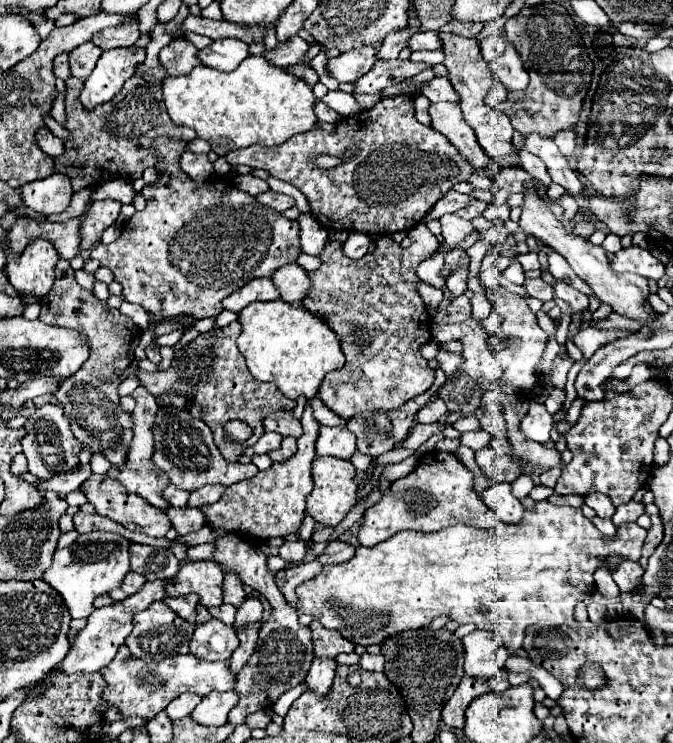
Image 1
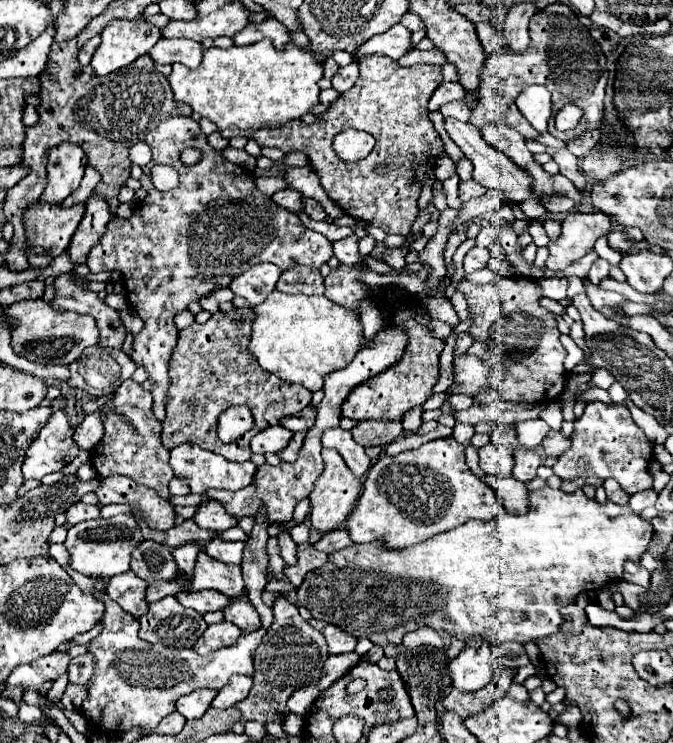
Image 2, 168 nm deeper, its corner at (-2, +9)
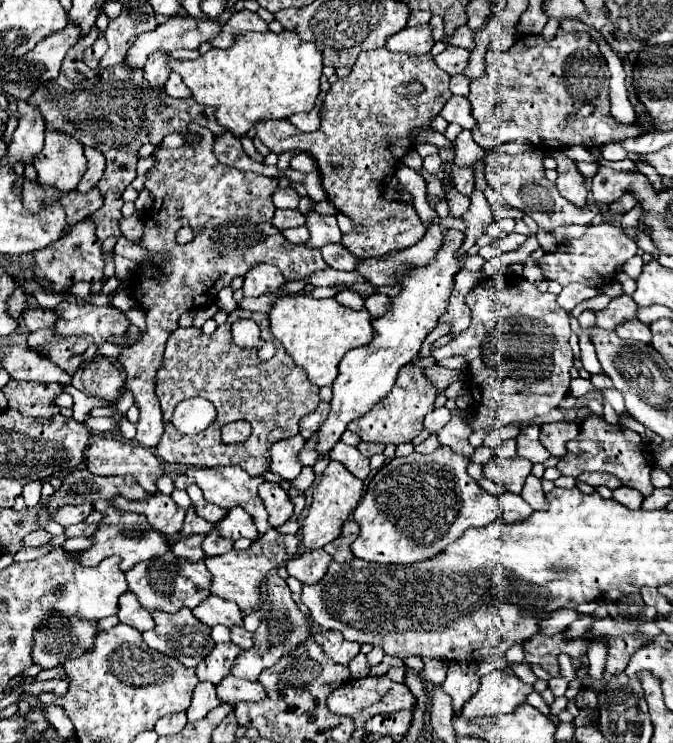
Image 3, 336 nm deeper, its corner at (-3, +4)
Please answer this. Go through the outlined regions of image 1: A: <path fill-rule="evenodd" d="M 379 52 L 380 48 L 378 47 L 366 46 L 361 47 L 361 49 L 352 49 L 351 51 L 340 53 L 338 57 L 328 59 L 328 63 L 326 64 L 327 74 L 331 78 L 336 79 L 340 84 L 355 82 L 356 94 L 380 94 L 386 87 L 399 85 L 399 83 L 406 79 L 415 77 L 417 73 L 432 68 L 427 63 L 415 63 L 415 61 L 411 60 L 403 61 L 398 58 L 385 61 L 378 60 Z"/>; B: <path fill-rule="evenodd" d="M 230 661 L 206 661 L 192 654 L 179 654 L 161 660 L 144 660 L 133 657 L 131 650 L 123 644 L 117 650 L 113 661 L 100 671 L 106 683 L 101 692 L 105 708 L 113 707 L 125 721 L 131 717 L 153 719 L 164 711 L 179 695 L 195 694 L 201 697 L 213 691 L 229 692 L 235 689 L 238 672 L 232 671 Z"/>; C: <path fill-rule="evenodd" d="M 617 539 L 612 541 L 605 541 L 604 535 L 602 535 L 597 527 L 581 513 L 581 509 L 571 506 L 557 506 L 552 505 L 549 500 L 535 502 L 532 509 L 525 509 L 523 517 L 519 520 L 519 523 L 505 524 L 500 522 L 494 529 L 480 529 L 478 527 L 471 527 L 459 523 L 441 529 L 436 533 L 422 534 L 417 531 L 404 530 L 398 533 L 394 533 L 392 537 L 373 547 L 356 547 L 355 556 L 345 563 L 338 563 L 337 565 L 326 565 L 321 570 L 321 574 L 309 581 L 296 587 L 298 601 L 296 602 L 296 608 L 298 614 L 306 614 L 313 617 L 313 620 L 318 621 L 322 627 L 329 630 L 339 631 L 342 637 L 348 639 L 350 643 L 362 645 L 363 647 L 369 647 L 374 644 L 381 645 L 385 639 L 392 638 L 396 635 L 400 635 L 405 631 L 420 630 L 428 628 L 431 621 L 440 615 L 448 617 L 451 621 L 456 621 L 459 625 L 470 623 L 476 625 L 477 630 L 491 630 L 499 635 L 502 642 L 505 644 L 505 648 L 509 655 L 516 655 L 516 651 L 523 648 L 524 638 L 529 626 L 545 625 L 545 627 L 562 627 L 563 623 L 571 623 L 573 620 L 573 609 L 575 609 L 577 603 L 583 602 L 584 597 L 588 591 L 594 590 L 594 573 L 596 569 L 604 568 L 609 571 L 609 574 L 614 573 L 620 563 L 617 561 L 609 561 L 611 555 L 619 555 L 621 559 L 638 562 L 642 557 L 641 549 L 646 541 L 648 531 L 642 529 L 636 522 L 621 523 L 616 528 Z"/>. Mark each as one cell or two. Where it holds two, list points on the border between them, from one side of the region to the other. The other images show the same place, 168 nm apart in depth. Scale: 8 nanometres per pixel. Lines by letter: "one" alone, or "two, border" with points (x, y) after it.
A: two, border (378, 60), (366, 72), (354, 81)
B: one
C: one

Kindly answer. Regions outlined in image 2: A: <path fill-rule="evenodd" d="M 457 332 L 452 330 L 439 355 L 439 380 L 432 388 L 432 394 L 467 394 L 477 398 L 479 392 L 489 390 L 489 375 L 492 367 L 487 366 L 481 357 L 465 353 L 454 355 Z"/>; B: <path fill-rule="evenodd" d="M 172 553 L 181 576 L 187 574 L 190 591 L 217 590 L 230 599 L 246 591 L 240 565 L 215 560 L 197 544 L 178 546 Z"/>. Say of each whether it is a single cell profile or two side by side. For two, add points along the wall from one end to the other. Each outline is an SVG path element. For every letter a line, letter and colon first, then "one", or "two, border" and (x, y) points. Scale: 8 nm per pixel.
A: two, border (455, 356), (452, 359), (452, 373), (454, 376), (447, 388), (448, 391)
B: two, border (201, 548), (197, 552), (190, 581)

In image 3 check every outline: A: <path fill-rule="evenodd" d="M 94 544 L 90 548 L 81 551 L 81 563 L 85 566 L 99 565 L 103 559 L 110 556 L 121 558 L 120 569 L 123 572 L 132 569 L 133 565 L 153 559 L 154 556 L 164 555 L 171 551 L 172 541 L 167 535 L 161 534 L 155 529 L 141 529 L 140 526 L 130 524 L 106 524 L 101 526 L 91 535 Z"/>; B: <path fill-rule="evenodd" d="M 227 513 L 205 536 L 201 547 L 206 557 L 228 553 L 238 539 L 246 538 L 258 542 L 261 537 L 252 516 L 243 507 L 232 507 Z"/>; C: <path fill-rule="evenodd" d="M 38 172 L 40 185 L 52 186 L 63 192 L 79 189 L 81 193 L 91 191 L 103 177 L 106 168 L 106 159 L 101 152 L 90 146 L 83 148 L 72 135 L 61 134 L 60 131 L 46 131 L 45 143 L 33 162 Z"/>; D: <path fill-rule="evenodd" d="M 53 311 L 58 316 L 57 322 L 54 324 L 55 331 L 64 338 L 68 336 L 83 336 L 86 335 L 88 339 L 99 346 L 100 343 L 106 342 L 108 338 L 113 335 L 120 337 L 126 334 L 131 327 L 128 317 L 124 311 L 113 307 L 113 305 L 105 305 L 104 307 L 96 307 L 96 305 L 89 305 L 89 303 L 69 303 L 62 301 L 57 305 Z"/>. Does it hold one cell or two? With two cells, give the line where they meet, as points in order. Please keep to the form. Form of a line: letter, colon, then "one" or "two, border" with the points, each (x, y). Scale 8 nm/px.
A: one
B: two, border (216, 525), (216, 529), (224, 537), (235, 541)
C: two, border (83, 148), (86, 166), (81, 179), (77, 183), (77, 187)
D: one

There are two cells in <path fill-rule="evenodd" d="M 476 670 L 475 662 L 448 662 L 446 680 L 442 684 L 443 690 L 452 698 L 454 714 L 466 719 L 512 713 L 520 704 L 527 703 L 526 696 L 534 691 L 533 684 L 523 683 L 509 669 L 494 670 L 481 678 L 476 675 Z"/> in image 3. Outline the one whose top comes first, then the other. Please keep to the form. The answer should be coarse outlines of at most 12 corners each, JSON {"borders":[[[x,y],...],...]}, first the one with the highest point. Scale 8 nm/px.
{"borders":[[[448,662],[443,690],[454,714],[480,687],[477,663]],[[509,669],[480,678],[459,713],[466,719],[506,715],[534,691]]]}

